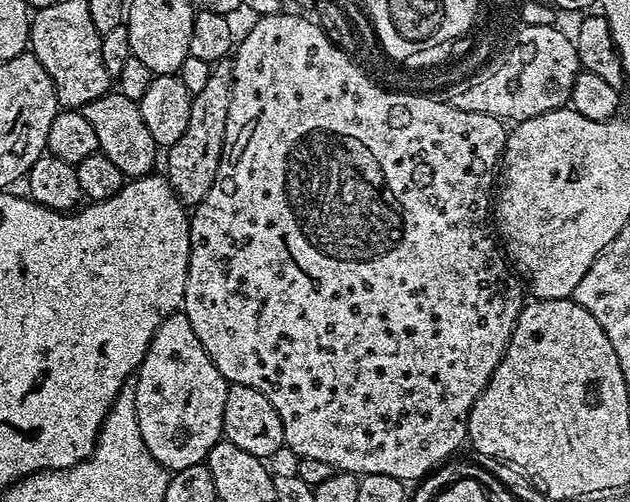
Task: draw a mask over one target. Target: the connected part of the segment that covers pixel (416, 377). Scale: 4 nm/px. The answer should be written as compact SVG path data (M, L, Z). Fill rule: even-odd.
M246 29L246 30L245 30L245 31L244 31L244 34L243 34L243 38L244 38L244 39L243 39L243 40L242 40L242 42L241 42L241 39L240 39L240 41L238 41L238 42L237 42L237 43L236 43L236 46L235 46L235 53L234 53L234 54L233 54L233 55L232 55L232 58L231 58L231 61L232 61L232 63L233 63L233 83L232 83L232 84L231 84L231 108L227 108L227 132L226 132L226 133L225 133L225 143L224 143L224 144L223 144L223 152L222 152L222 153L221 153L221 159L220 159L220 160L219 160L219 172L215 172L215 184L211 184L211 192L207 192L207 196L203 196L203 200L202 200L202 201L201 201L201 203L200 203L200 204L199 204L199 205L197 205L197 206L194 206L194 207L192 207L192 210L191 210L191 217L190 217L190 219L189 219L189 239L190 239L190 240L191 240L191 248L190 248L190 249L189 249L189 267L188 267L188 268L187 268L187 284L186 284L186 285L185 285L185 301L184 301L184 303L183 303L183 312L184 312L184 313L185 313L185 315L186 315L186 316L187 316L187 320L191 320L191 328L195 328L195 336L199 336L199 344L203 344L203 348L207 348L207 356L211 356L211 364L215 364L215 368L219 368L219 372L220 372L220 373L221 373L221 374L222 374L222 376L223 376L223 377L225 377L225 381L226 381L226 382L228 382L228 383L230 383L230 384L232 384L232 385L234 385L234 386L246 386L246 387L247 387L247 388L255 388L255 392L263 392L263 396L267 396L267 400L271 400L271 408L275 408L275 412L279 412L279 420L283 420L283 436L284 436L284 437L285 437L285 446L286 446L286 447L287 447L287 450L290 450L290 452L291 452L291 453L293 453L293 456L296 456L296 457L297 457L297 458L306 458L306 459L314 459L314 460L323 460L323 461L324 461L324 462L325 462L325 463L326 463L326 464L331 464L331 465L332 465L332 466L333 466L333 468L334 468L334 471L337 471L337 472L344 472L344 473L347 473L347 474L356 474L356 475L358 475L358 476L360 476L360 475L362 475L362 474L378 474L378 475L379 475L379 476L395 476L395 477L396 477L396 478L398 478L398 480L400 480L400 481L401 481L401 482L403 482L403 483L406 483L406 484L413 484L413 483L416 483L416 482L417 482L417 481L418 481L418 480L421 480L421 479L424 479L424 478L425 478L425 477L426 477L426 476L428 476L428 475L430 475L430 474L432 474L432 473L433 473L433 471L434 471L434 470L436 470L436 469L437 469L437 467L438 467L438 466L440 466L440 465L442 465L442 464L444 464L444 463L446 463L446 462L448 462L448 461L450 461L450 459L452 459L452 458L453 458L453 457L454 457L454 455L456 455L456 454L453 454L453 453L455 453L455 452L456 452L456 450L457 450L457 449L459 449L459 448L460 448L460 446L461 446L461 442L462 442L462 446L463 446L463 443L464 443L464 442L465 442L465 441L466 441L466 438L467 438L467 435L468 435L468 432L469 432L469 413L470 413L470 412L471 412L471 408L472 408L472 407L473 407L473 405L474 405L474 404L475 404L475 400L479 400L479 396L480 396L480 395L481 395L481 393L482 393L482 392L483 392L483 388L487 388L487 384L488 384L488 383L489 383L489 381L490 381L490 380L491 380L491 376L492 376L492 375L493 375L493 373L494 373L494 372L495 372L495 368L499 368L499 360L503 360L503 356L504 356L504 355L505 355L505 349L506 349L506 348L507 348L507 344L508 344L508 343L509 343L509 341L510 341L510 340L511 340L511 332L512 332L512 331L513 331L513 329L514 329L514 328L515 328L515 324L516 324L516 323L517 323L517 321L518 321L518 320L519 320L519 312L520 312L520 311L521 311L521 307L522 307L522 306L524 306L524 305L525 305L525 303L526 303L526 301L527 301L527 294L526 294L526 291L525 291L525 290L524 290L524 289L523 289L523 283L522 283L522 281L521 281L521 279L520 279L520 277L518 277L518 275L517 275L517 274L516 274L516 273L514 273L514 271L513 271L513 270L512 270L512 269L510 269L510 267L509 267L509 266L508 266L508 265L507 265L507 259L506 259L506 257L505 257L505 255L504 255L504 253L503 253L503 250L502 250L502 247L501 247L501 246L500 246L500 245L499 245L499 242L498 242L498 239L497 239L497 238L496 238L496 237L495 237L495 226L494 226L494 223L493 223L493 222L492 222L492 221L491 221L491 195L492 195L492 194L493 194L493 193L494 193L494 190L495 190L495 179L496 179L496 178L497 178L497 177L498 177L498 174L499 174L499 163L500 163L500 160L501 160L501 154L502 154L502 152L503 152L503 151L504 151L504 150L505 150L505 139L506 139L506 137L507 137L507 126L506 126L506 123L505 123L505 122L504 122L504 121L502 121L502 119L499 119L499 118L496 118L496 117L495 117L495 116L491 116L491 115L490 115L490 114L484 114L484 113L483 113L483 112L463 112L463 111L462 111L462 110L460 110L460 109L459 109L459 108L455 108L455 107L454 107L454 106L452 106L452 105L451 105L451 104L450 104L450 102L449 102L449 101L448 101L448 100L442 100L442 99L441 99L441 102L440 102L440 100L439 100L439 99L440 99L440 97L437 97L437 96L430 96L430 95L428 95L428 94L397 94L397 93L396 93L396 92L394 92L394 90L384 90L384 88L382 88L382 86L376 86L376 88L374 88L374 90L315 90L315 66L311 66L311 62L299 62L299 46L283 46L283 34L267 34L267 32L250 32L250 30L248 30L248 29ZM327 360L329 360L329 364L333 364L333 374L331 374L331 376L329 376L329 374L323 374L323 372L321 372L321 370L323 370L323 368L325 368L325 364L327 364ZM293 366L297 366L297 368L303 368L303 370L305 370L305 368L307 368L307 370L309 370L309 372L307 372L307 376L311 376L311 368L315 368L315 376L317 376L317 370L319 370L319 382L301 382L301 390L299 390L299 392L291 392L291 388L285 388L285 390L281 390L281 388L283 388L283 386L291 386L291 384L281 384L281 382L283 382L283 372L277 372L277 368L289 368L289 372L285 372L285 376L297 376L297 374L299 374L299 376L305 376L305 372L303 372L303 370L299 370L299 372L291 372L291 370L293 370Z

